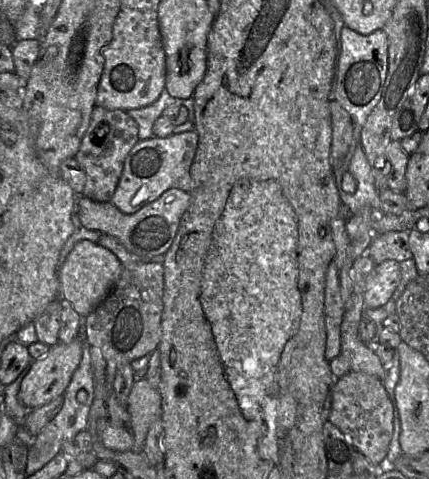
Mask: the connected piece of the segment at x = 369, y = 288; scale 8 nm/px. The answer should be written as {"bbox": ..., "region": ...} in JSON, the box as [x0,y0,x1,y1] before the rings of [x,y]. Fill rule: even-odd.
{"bbox":[364,260,401,309],"region":[[[385,260],[375,265],[367,275],[364,290],[364,306],[370,309],[385,305],[401,281],[400,263]]]}

